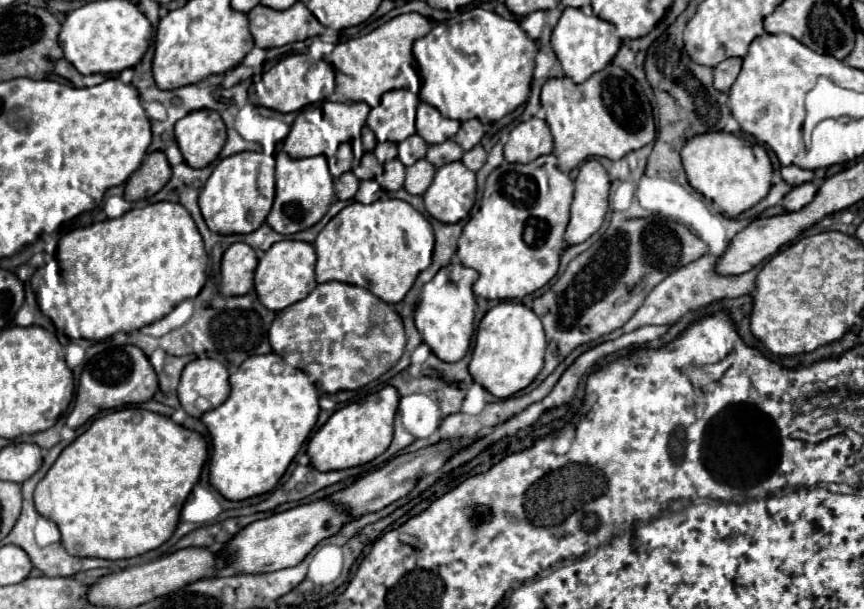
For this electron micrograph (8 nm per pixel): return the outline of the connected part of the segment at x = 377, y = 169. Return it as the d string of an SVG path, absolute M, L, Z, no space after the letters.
M366 152L352 172L359 180L373 179L383 173L383 165L378 162L373 152Z

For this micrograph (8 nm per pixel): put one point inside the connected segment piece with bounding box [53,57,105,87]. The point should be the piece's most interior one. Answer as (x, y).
(62, 67)

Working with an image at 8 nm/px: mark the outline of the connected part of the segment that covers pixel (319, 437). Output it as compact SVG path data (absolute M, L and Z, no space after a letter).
M387 385L381 391L365 397L363 401L345 405L343 409L335 411L307 443L307 455L311 459L311 465L319 471L335 471L357 467L379 457L393 439L393 419L397 405L399 393L395 387Z

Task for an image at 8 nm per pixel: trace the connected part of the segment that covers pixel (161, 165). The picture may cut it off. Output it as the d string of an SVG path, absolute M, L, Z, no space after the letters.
M153 151L125 183L125 199L141 201L155 195L171 177L171 165L163 151Z

